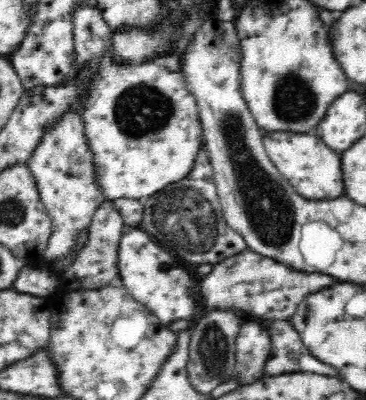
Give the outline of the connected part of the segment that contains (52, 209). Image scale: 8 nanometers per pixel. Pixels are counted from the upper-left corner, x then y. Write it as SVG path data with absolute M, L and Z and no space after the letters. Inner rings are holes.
M68 112L64 115L57 126L42 139L26 164L36 177L40 198L51 220L52 232L43 256L53 269L54 264L64 262L74 252L78 236L87 231L98 206L106 201L106 195L98 184L94 152L90 149L80 114Z

